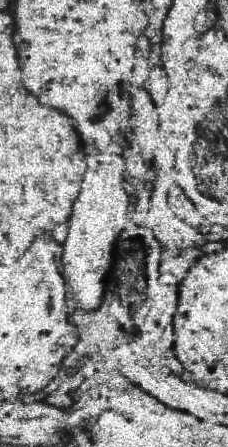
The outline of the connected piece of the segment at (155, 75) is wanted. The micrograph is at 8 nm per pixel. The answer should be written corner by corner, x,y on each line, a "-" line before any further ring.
158,65
158,67
154,67
154,69
150,71
148,81
144,83
144,87
148,89
152,101
154,101
156,105
160,105
160,101
164,99
164,95
168,93
168,87
170,87
168,77
166,77
166,71
162,69
162,65

